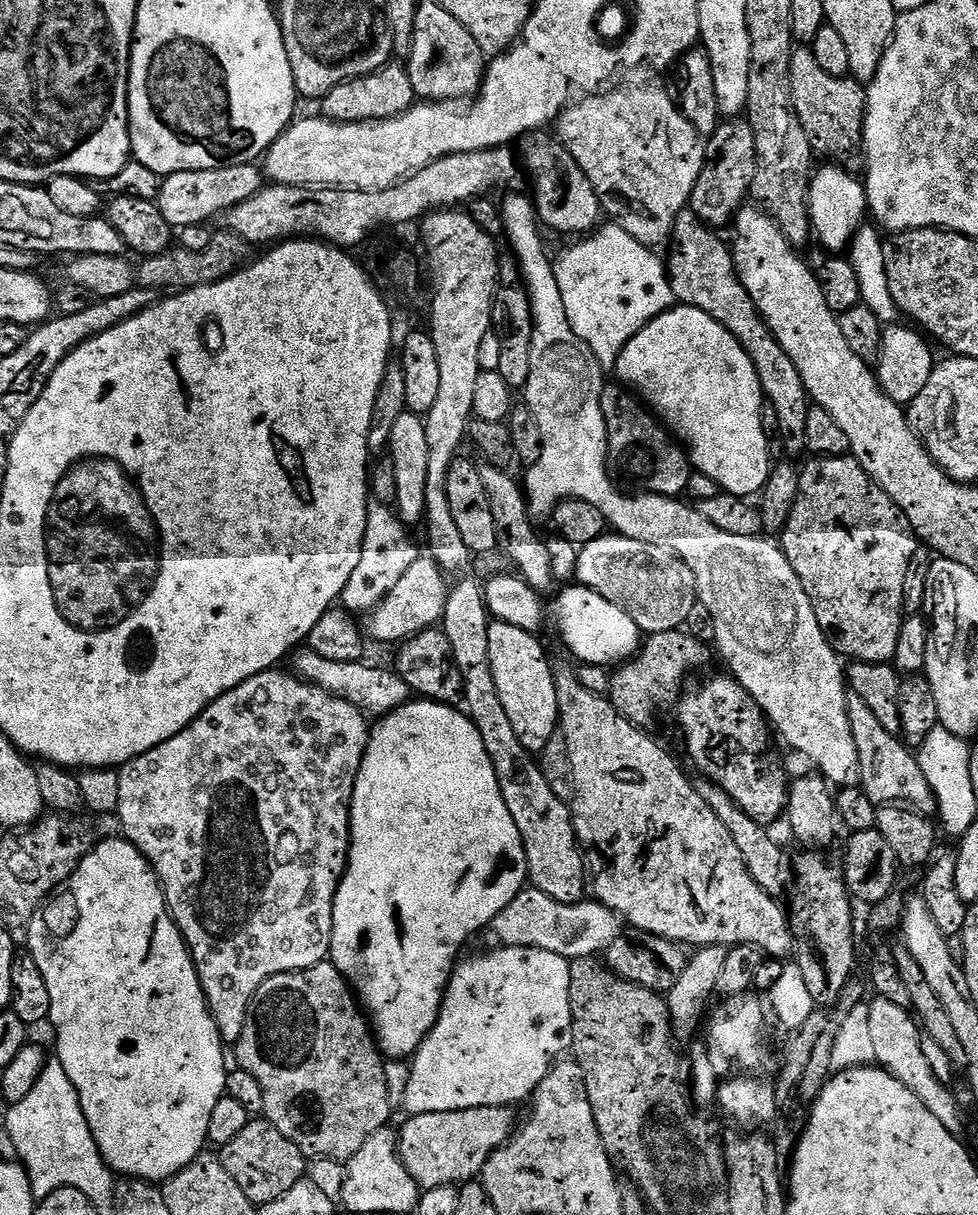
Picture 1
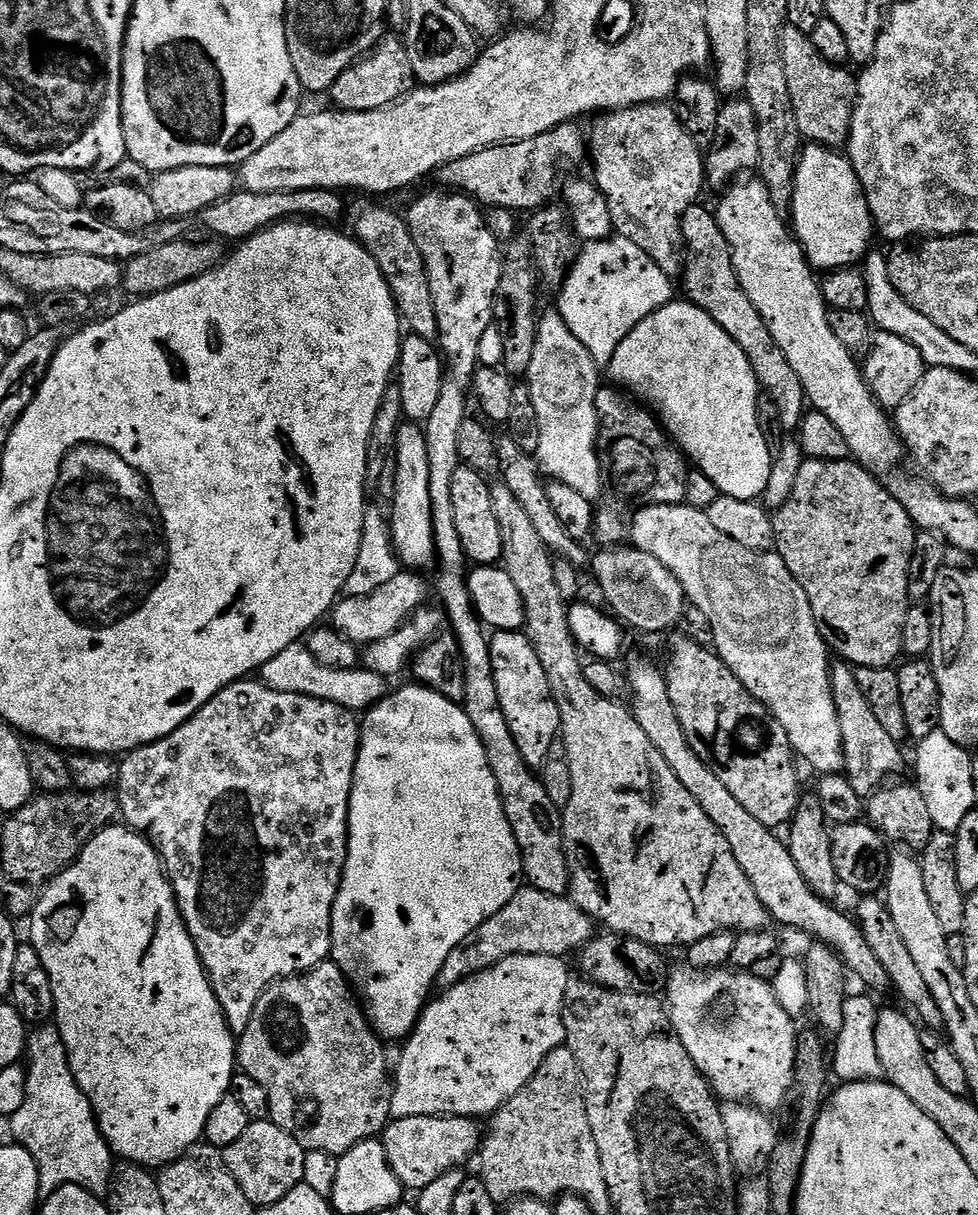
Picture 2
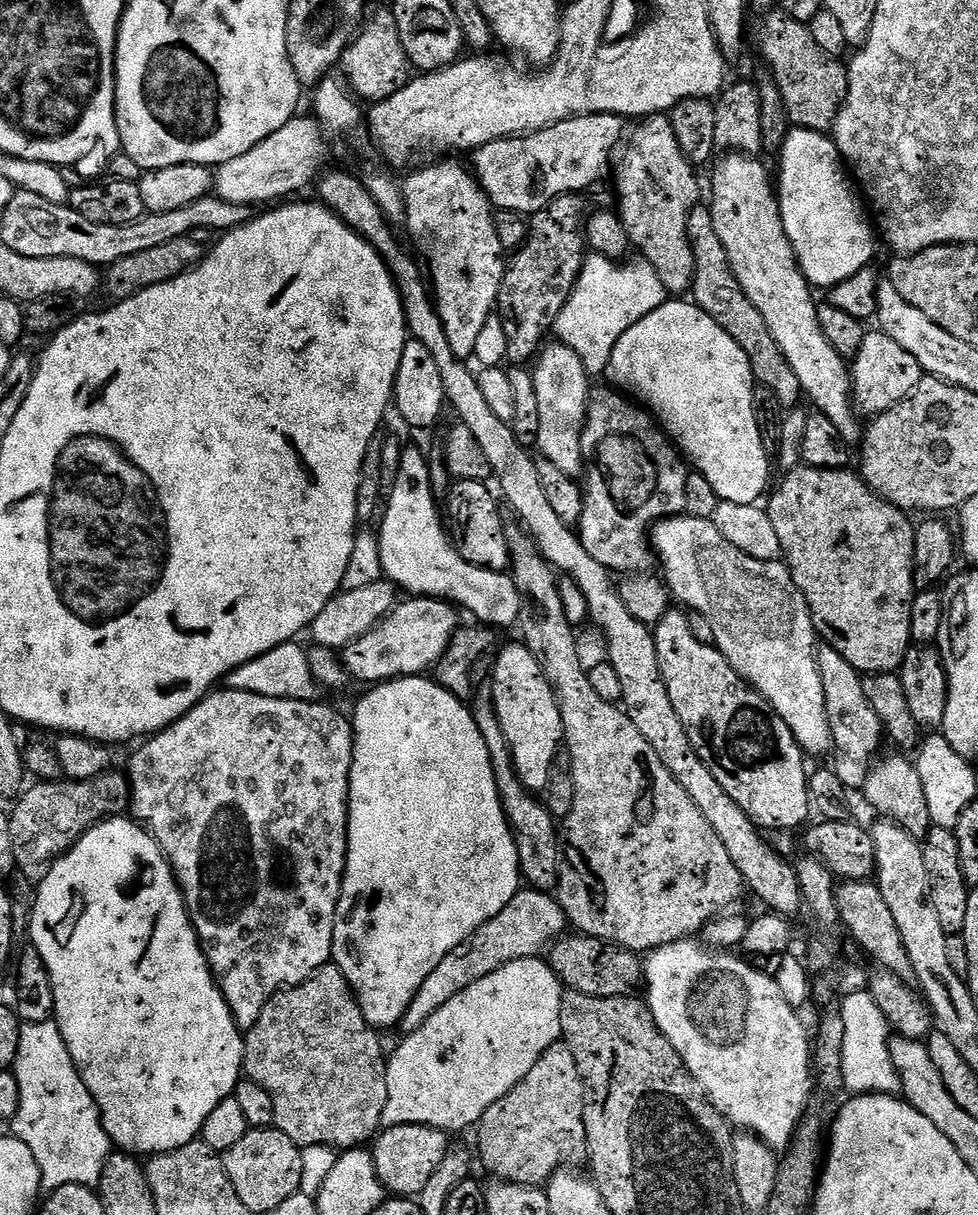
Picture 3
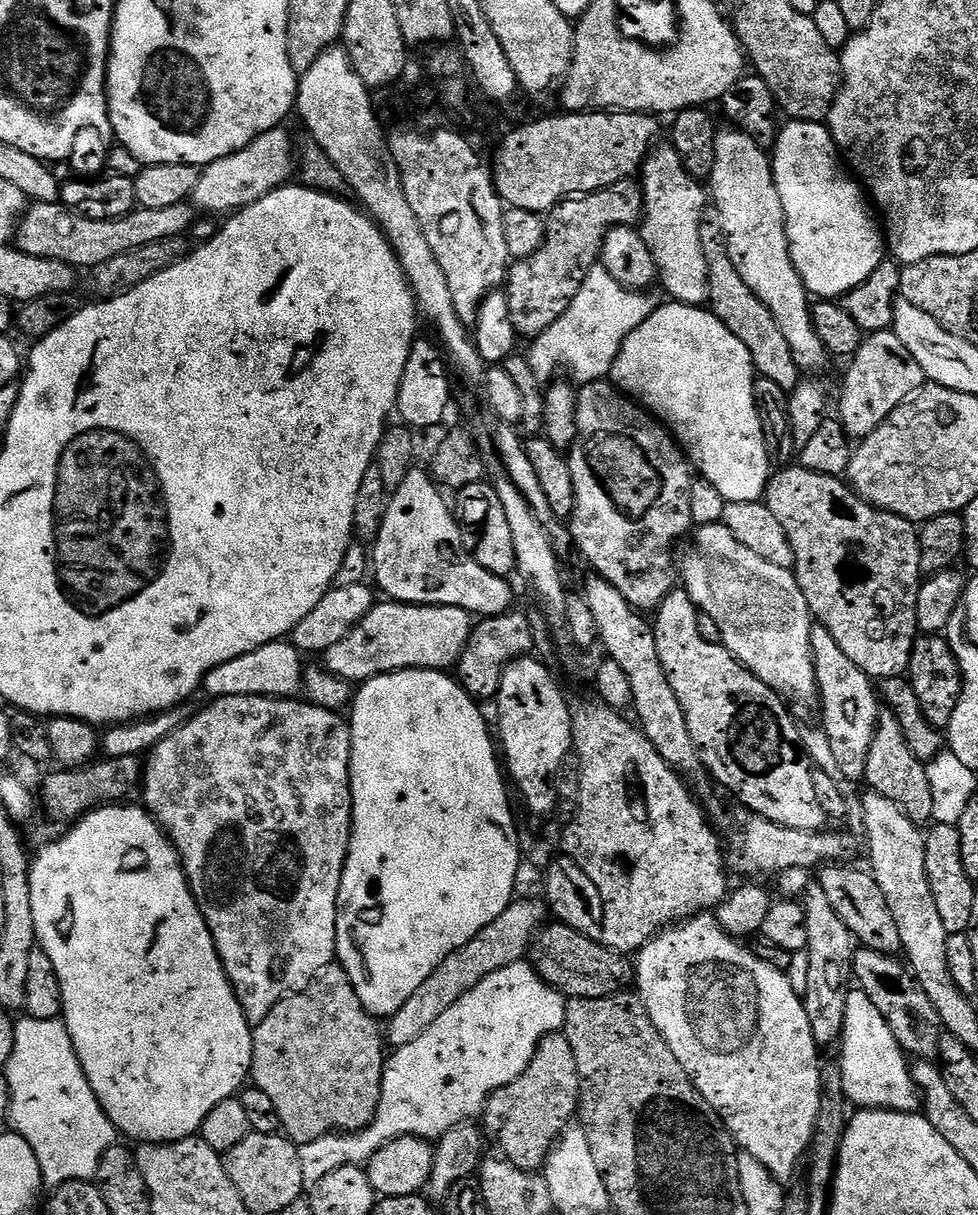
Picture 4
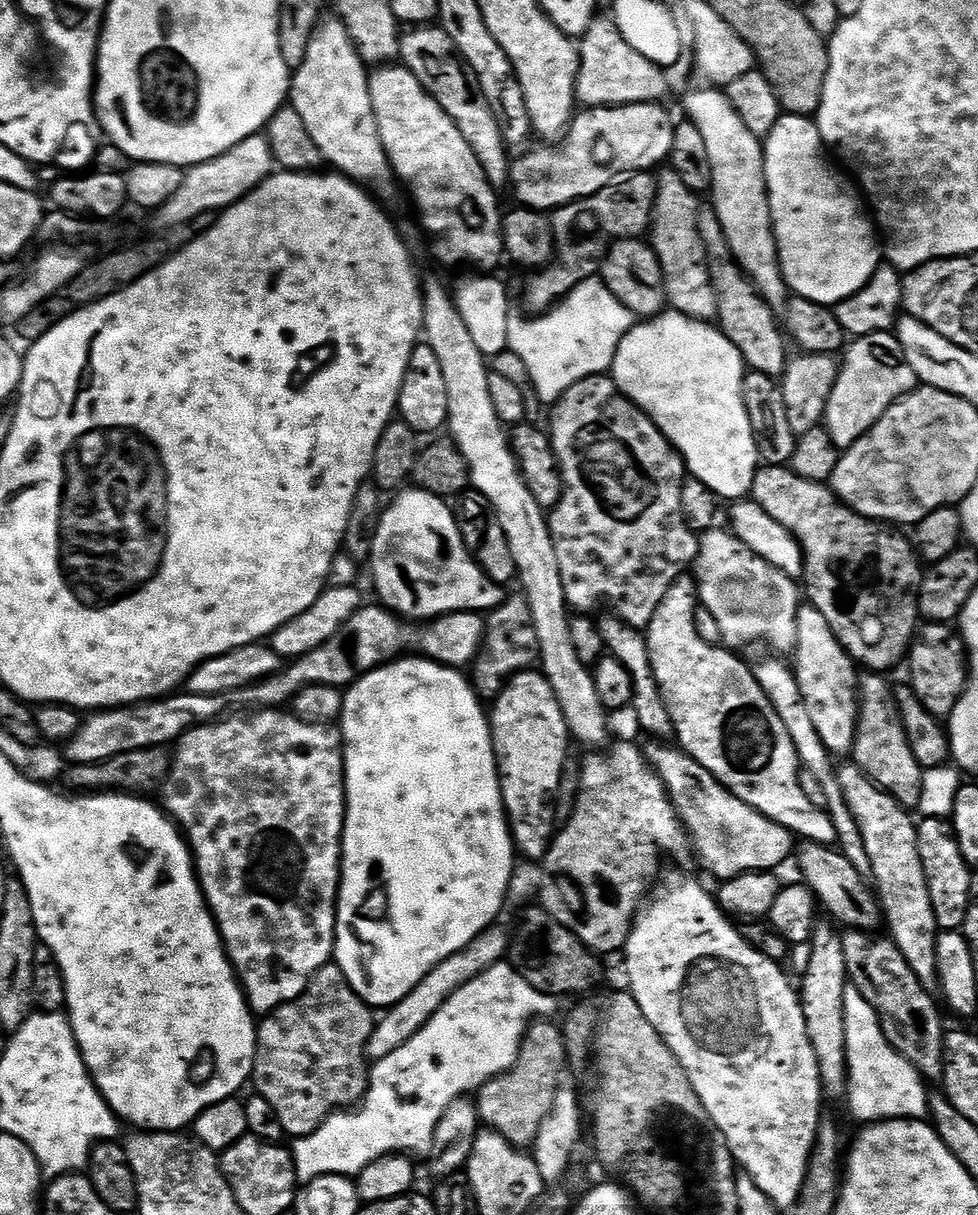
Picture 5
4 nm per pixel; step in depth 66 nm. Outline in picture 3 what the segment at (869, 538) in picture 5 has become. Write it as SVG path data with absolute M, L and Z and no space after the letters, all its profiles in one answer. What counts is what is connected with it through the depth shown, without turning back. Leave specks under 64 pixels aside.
M799 466L787 473L785 479L774 491L767 497L766 511L774 530L778 533L778 542L782 553L783 563L787 564L788 572L794 578L798 590L808 603L808 609L812 615L812 625L816 627L816 635L821 641L834 642L838 654L850 662L862 674L871 674L874 672L896 672L899 669L901 659L909 647L910 622L908 621L908 610L911 608L916 592L914 591L914 538L916 530L909 513L894 507L893 504L887 504L882 497L877 496L863 479L855 471L845 470L842 468L809 468Z

